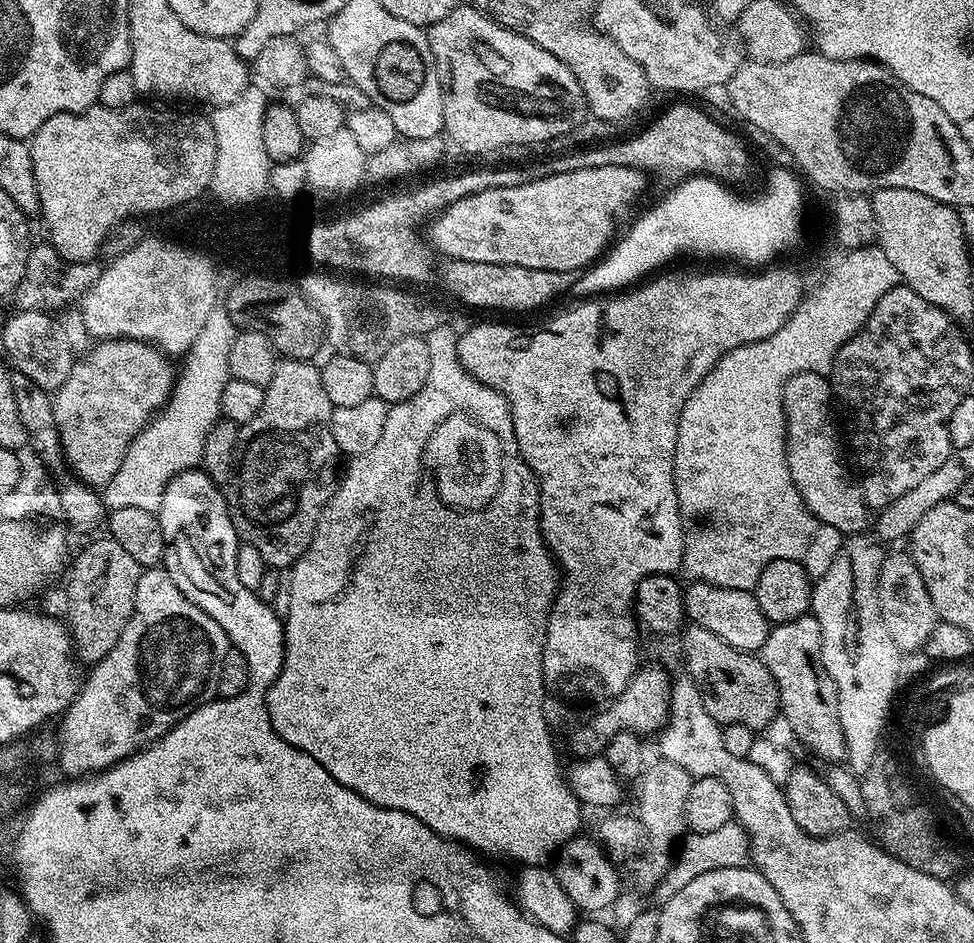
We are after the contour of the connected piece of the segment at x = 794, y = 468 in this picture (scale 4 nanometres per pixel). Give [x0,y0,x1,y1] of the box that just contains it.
[782,372,870,534]

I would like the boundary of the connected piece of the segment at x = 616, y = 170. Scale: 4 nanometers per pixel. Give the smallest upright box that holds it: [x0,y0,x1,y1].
[428,166,645,270]

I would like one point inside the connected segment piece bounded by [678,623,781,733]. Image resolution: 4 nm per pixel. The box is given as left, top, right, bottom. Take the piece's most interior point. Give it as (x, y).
(736, 687)

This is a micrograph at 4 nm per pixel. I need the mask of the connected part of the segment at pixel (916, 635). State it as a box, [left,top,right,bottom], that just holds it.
[877,551,938,654]

